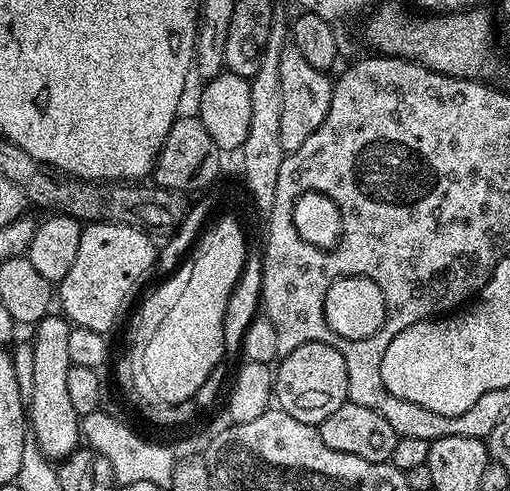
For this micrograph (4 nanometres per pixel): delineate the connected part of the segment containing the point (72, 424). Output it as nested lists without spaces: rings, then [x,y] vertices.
[[[48,315],[34,326],[35,337],[32,336],[29,341],[34,356],[33,395],[29,399],[29,433],[38,443],[43,456],[48,459],[64,459],[81,445],[81,415],[73,411],[67,384],[67,372],[72,365],[69,359],[71,328],[66,317]]]

